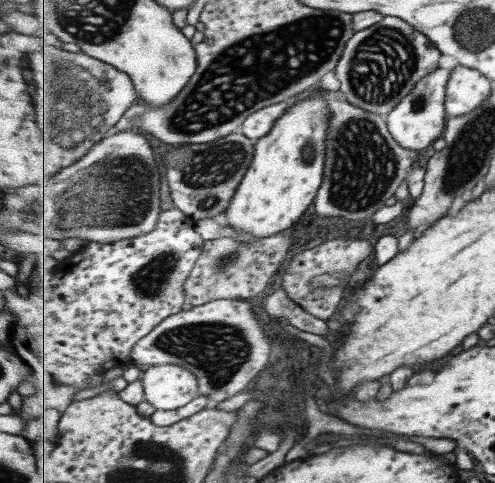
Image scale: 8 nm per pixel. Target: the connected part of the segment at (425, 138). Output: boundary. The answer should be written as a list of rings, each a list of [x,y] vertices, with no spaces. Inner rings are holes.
[[[437,68],[434,72],[423,77],[411,93],[405,96],[401,103],[386,116],[389,131],[403,147],[423,150],[444,134],[449,119],[445,100],[452,72],[449,68]]]

